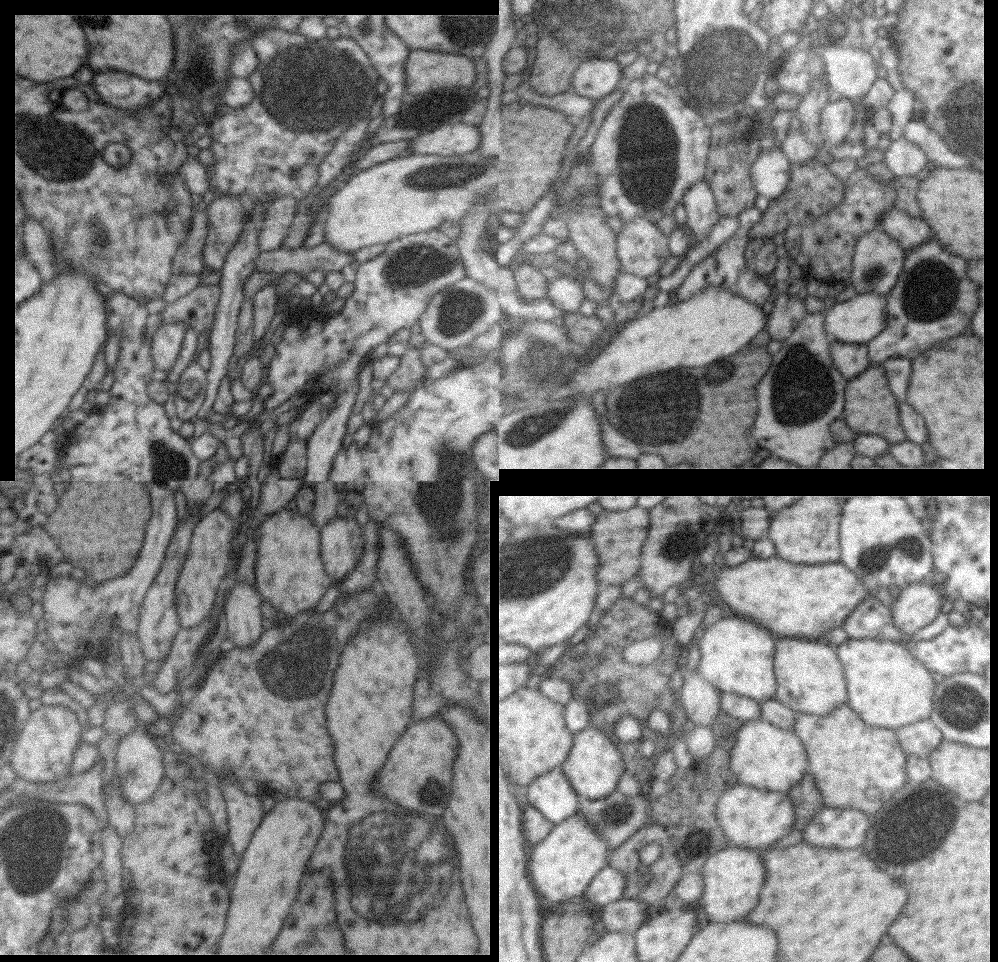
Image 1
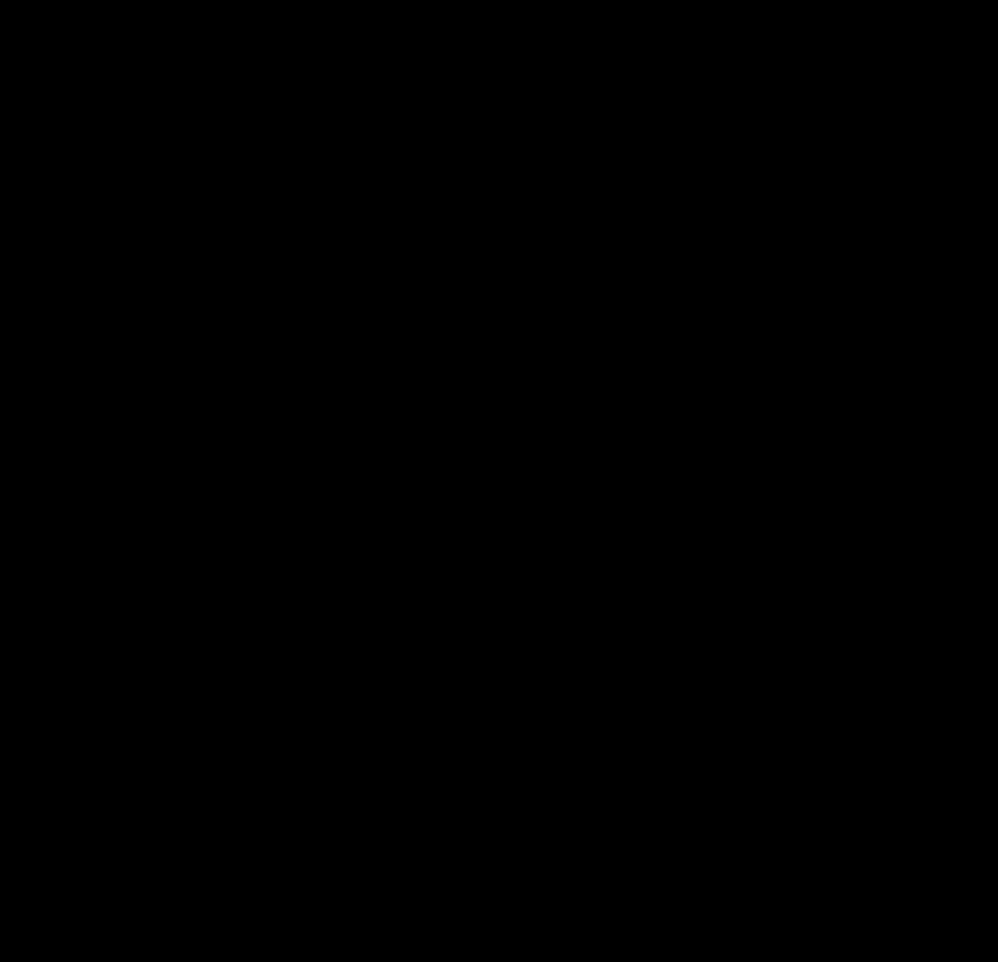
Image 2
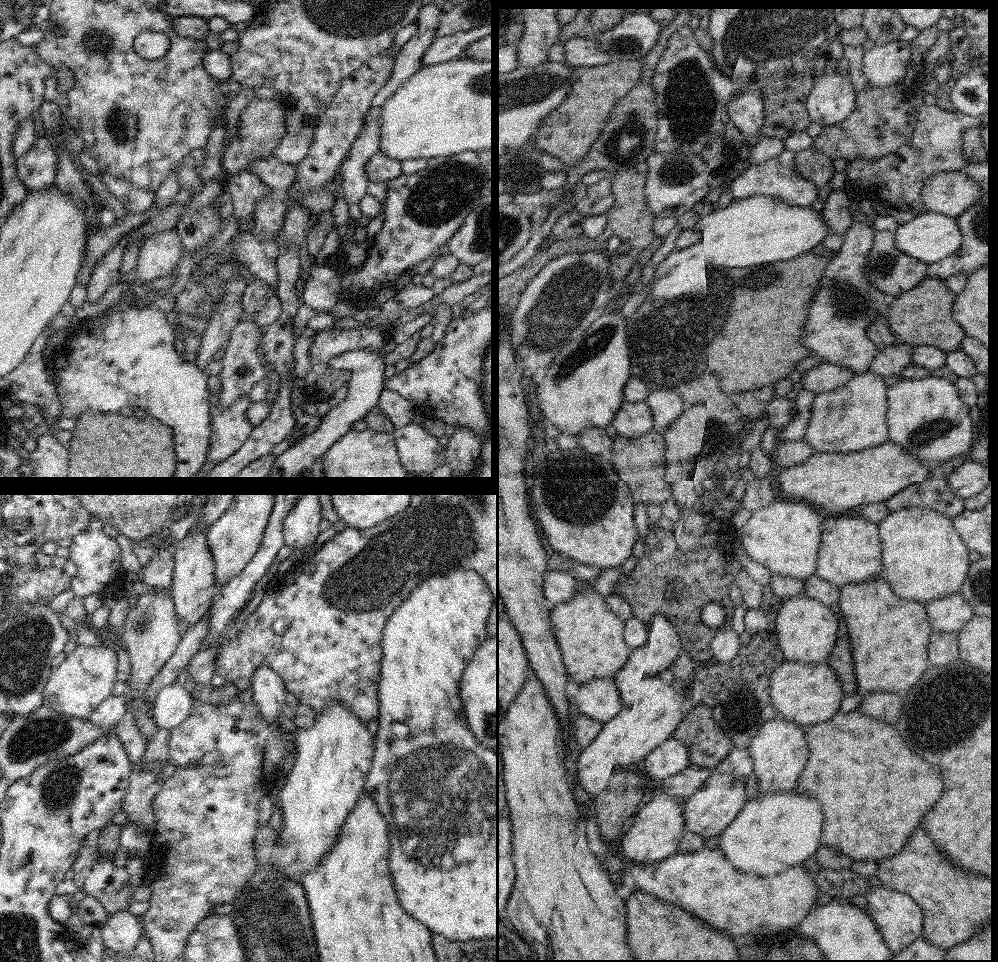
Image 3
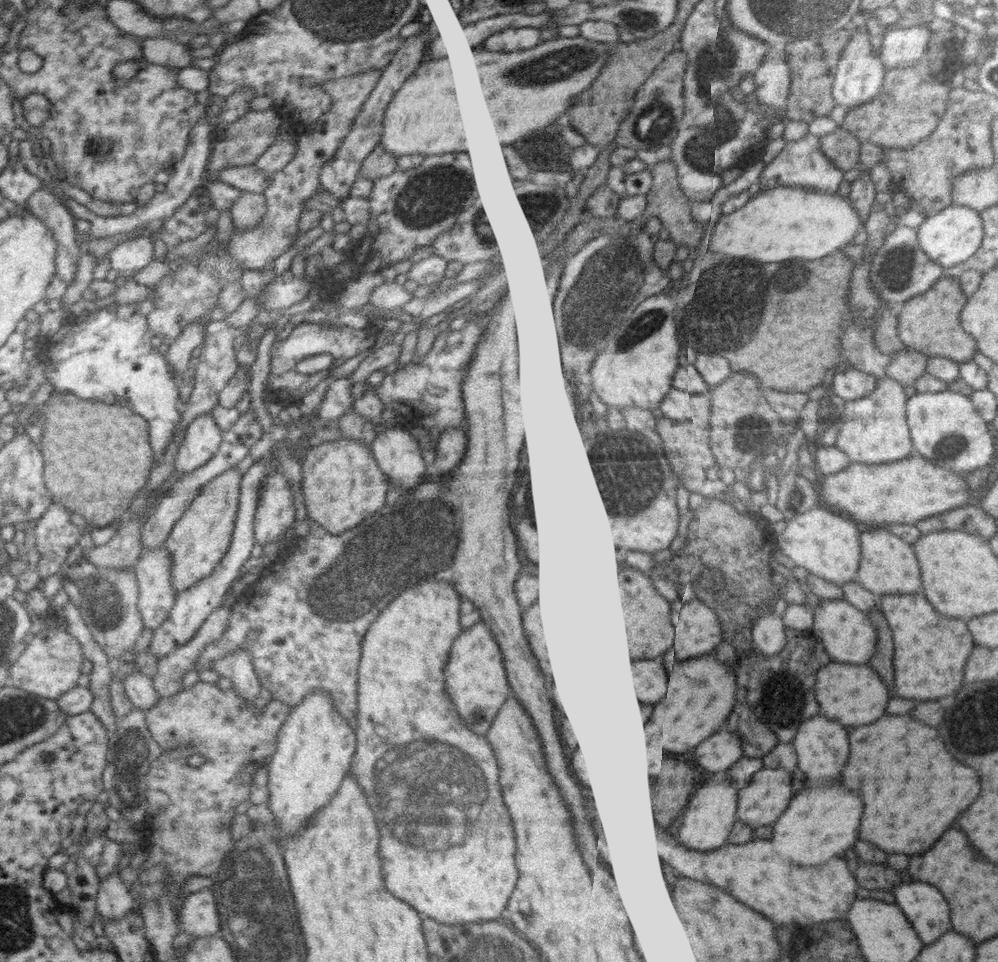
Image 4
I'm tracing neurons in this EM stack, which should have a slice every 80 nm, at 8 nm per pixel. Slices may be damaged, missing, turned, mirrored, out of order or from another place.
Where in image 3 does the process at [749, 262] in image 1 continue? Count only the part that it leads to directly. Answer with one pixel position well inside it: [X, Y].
[814, 167]

